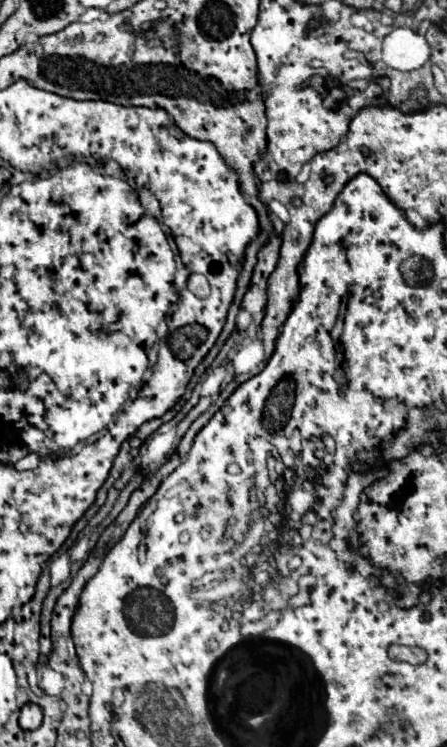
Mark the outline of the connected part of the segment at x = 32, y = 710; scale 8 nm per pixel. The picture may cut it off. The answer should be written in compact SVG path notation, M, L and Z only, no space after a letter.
M27 703L21 707L21 715L19 715L19 727L25 729L25 731L33 731L41 725L41 719L43 719L43 711L39 705L33 705L33 703Z

